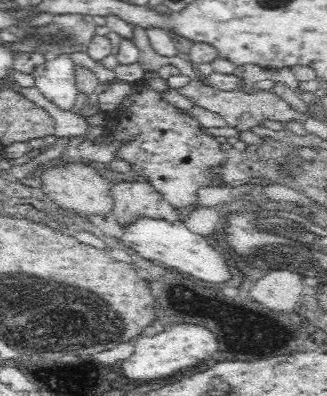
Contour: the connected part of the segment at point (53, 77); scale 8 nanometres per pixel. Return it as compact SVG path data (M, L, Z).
M69 55L50 56L47 62L35 67L30 74L35 79L37 92L51 105L54 105L61 111L70 111L73 105L75 105L79 90L76 88L75 64Z

